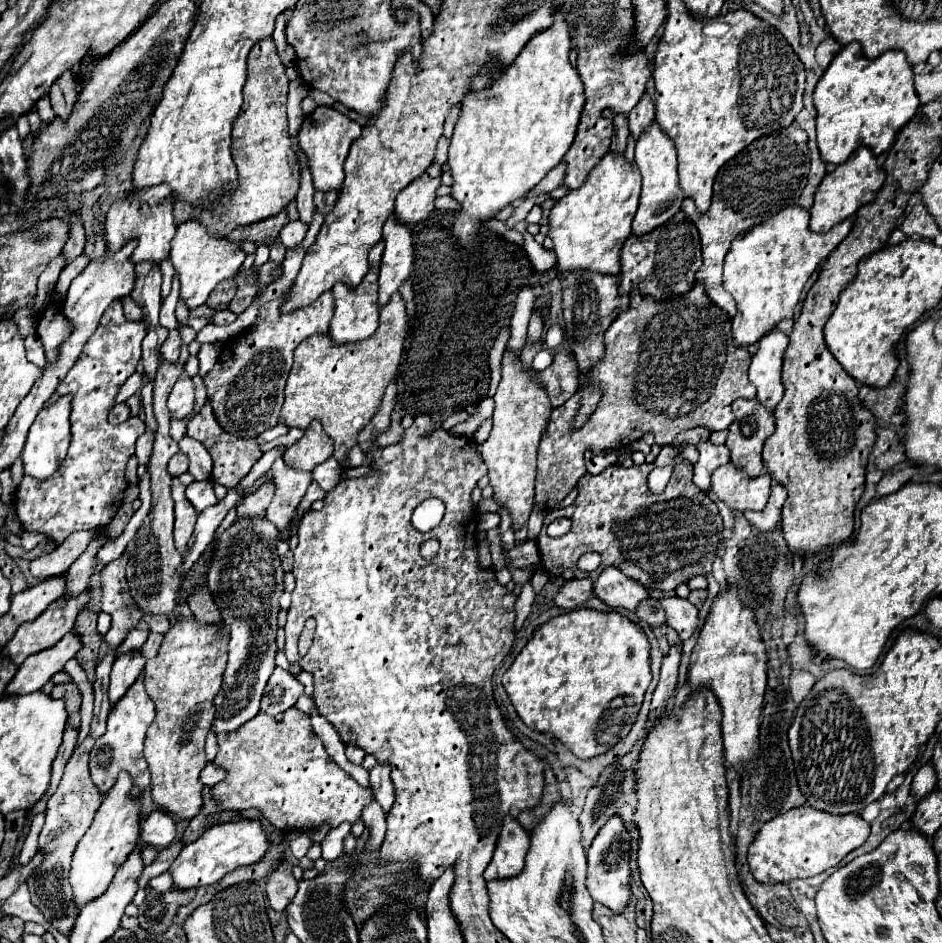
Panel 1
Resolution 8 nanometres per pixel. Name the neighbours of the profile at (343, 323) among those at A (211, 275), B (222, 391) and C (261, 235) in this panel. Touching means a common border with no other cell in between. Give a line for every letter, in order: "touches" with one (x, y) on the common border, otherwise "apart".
A: apart
B: touches (333, 311)
C: apart

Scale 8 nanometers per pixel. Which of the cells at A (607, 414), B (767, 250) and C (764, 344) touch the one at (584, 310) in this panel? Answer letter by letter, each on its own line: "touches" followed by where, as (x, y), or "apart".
A: touches (604, 342)
B: apart
C: apart

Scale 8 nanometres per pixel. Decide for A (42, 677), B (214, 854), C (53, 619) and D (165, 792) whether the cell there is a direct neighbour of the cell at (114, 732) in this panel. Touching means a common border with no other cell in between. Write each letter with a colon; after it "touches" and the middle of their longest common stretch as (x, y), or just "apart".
A: apart
B: apart
C: apart
D: touches (147, 728)

